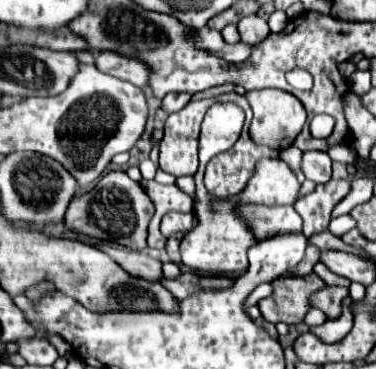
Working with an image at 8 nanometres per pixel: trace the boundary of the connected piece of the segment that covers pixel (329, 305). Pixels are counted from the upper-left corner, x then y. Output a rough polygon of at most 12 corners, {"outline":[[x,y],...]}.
{"outline":[[324,287],[310,297],[310,305],[338,319],[346,287]]}

